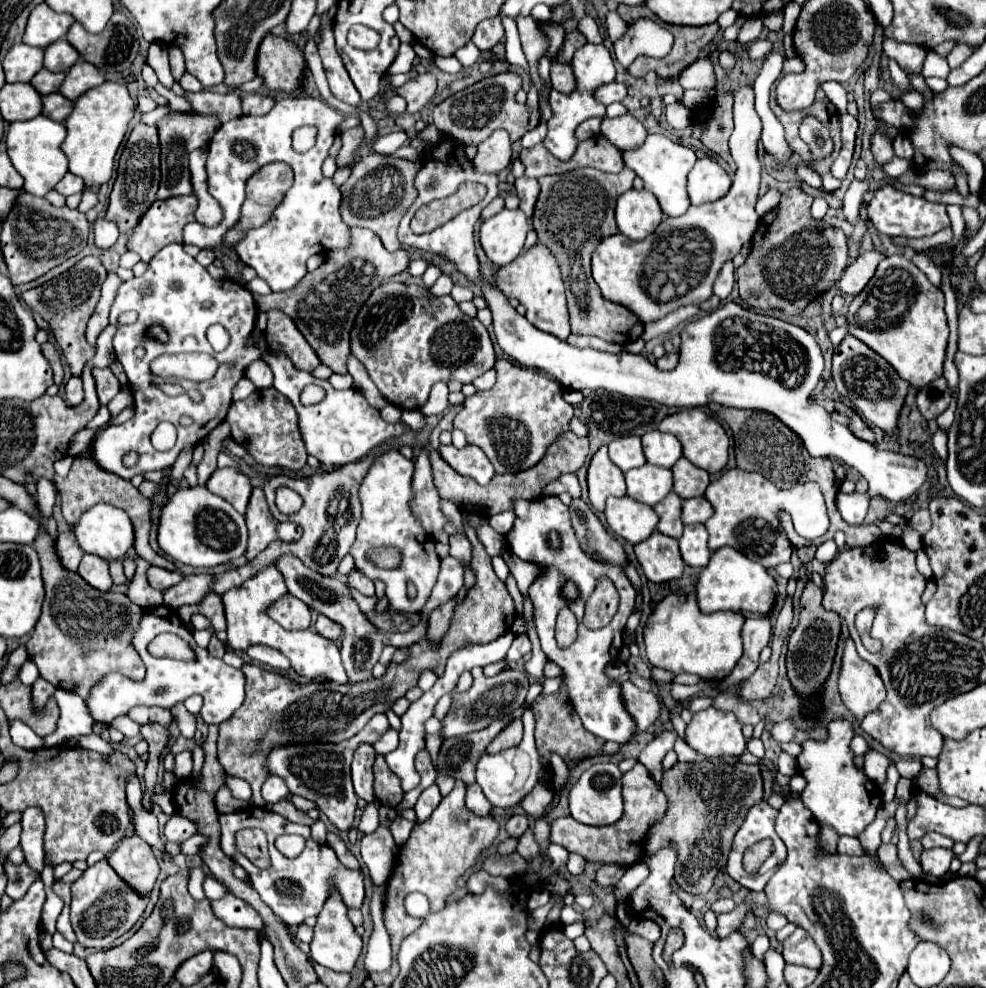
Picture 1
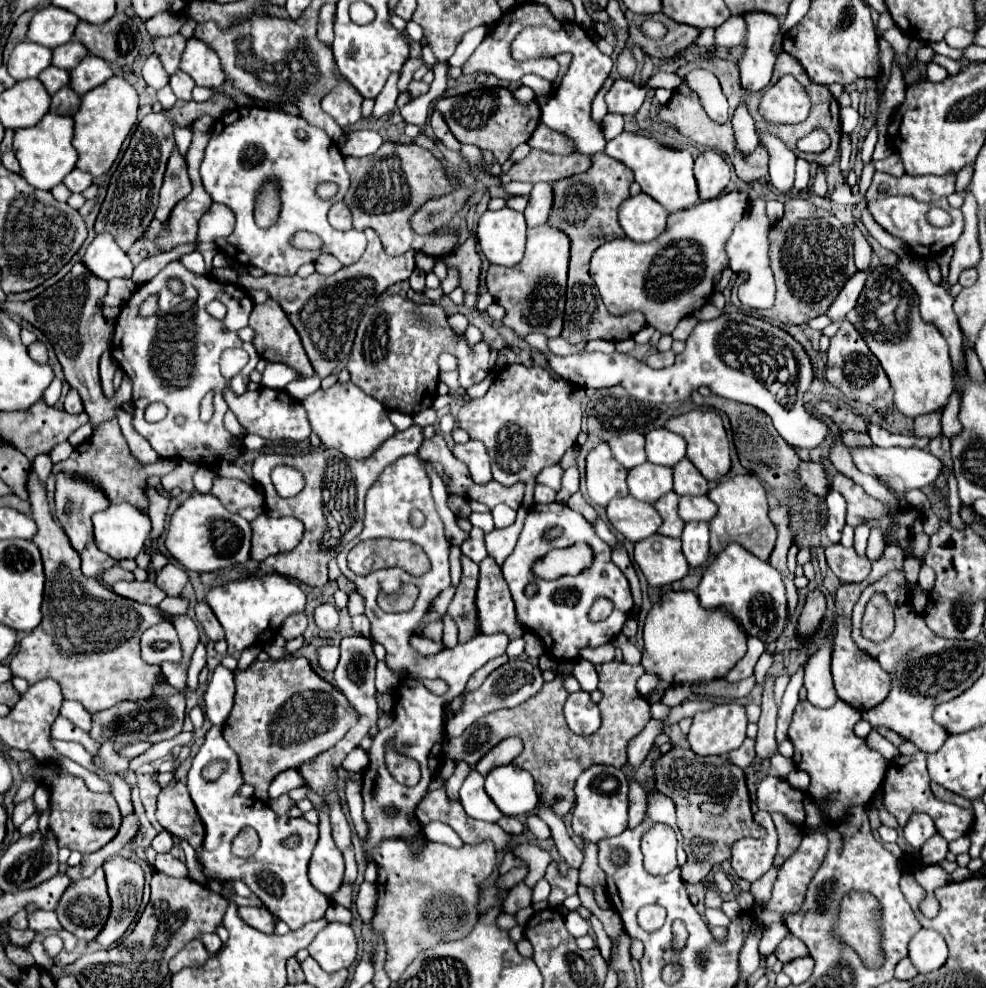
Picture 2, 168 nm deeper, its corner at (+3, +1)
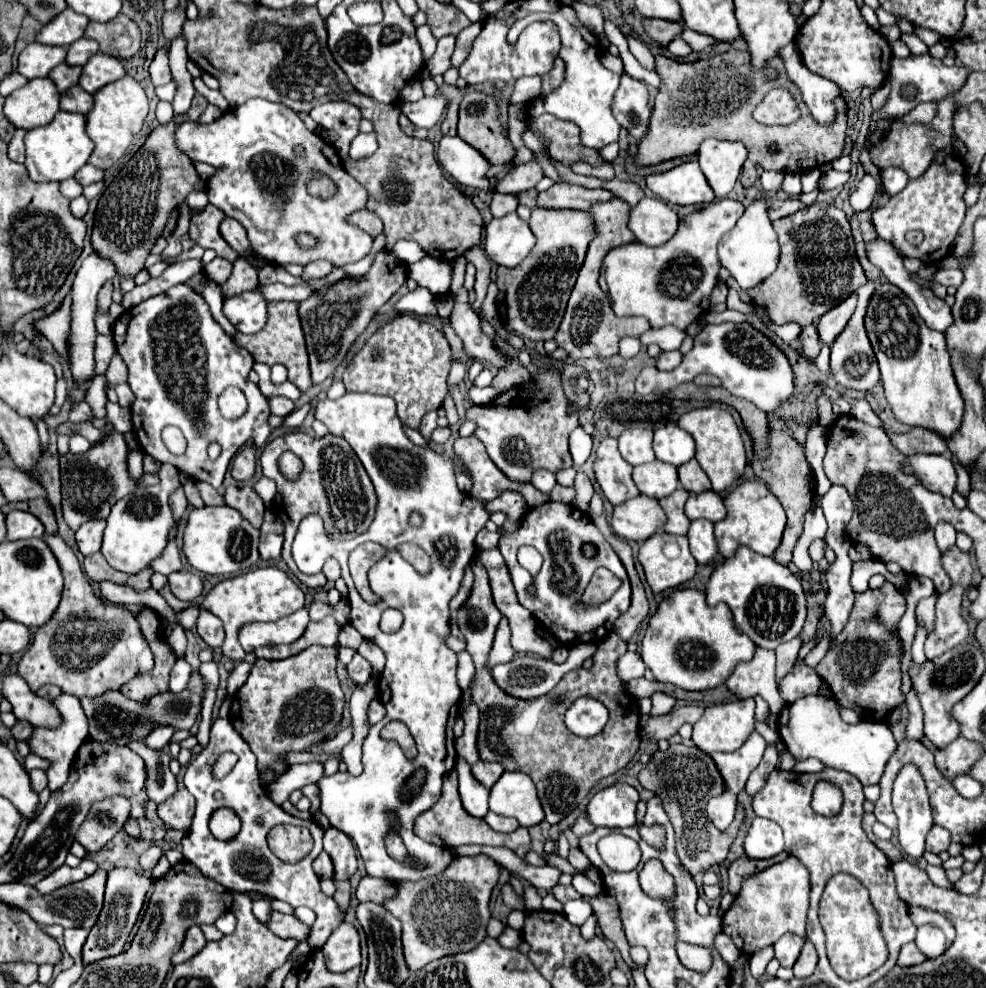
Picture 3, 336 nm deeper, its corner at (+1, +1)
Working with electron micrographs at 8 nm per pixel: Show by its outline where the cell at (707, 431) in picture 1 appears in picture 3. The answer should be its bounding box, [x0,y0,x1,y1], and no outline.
[677,406,745,492]

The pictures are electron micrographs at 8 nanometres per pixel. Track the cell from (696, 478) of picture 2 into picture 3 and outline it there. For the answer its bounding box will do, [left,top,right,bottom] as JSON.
[677,458,711,490]

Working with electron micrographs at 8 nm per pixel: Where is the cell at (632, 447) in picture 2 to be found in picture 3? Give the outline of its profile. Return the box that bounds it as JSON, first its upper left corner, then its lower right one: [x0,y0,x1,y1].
[617,428,655,466]

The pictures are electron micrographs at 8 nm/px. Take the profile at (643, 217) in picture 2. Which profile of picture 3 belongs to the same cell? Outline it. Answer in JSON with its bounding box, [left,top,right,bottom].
[629,198,679,246]

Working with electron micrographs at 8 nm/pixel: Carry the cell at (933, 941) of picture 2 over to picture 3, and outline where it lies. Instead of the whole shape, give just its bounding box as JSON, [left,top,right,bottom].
[915,924,947,958]

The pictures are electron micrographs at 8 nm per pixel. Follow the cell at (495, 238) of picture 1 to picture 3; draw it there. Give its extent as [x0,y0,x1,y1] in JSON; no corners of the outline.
[485,212,535,268]

